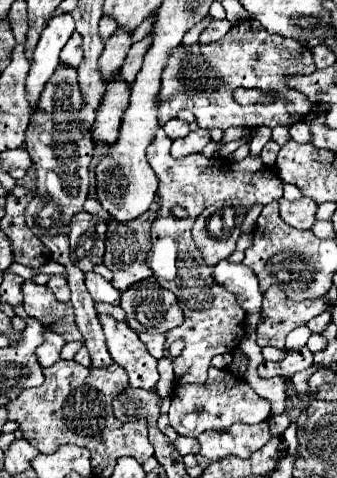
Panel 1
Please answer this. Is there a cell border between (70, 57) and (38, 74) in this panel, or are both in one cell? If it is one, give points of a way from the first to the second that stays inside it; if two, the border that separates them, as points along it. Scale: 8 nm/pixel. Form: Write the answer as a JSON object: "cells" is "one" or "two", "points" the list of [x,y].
{"cells":"two","points":[[60,64],[61,49],[67,44],[67,41],[69,41],[71,35],[75,31]]}

